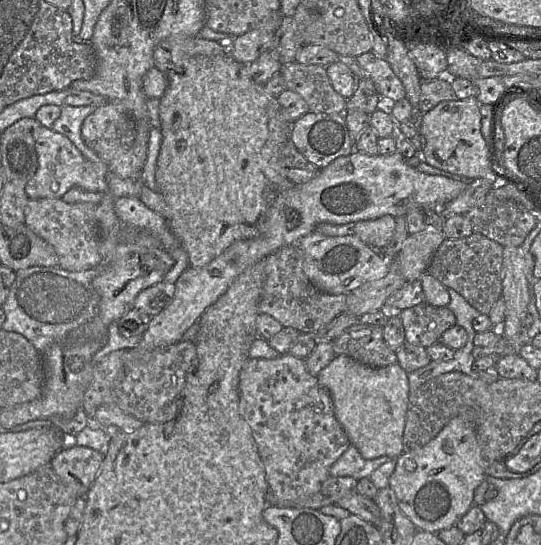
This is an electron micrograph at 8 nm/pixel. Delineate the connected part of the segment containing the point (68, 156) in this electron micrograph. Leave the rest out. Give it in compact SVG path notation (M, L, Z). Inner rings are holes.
M42 126L34 130L33 137L39 167L27 186L28 194L32 199L62 199L63 195L73 187L79 187L88 192L108 192L108 168L104 178L99 176L95 170L95 165L98 165L98 162L88 160L69 138Z

